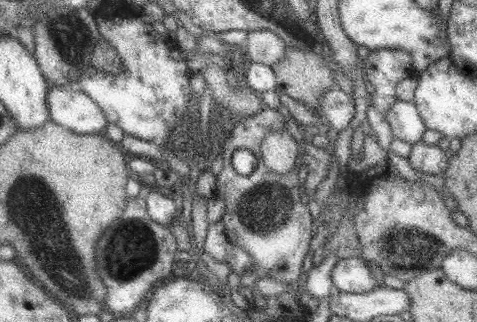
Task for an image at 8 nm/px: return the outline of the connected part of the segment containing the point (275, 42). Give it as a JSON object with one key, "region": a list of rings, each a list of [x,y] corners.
{"region":[[[257,30],[245,33],[247,39],[242,51],[247,53],[247,62],[275,65],[285,55],[287,44],[277,34],[267,30]]]}

